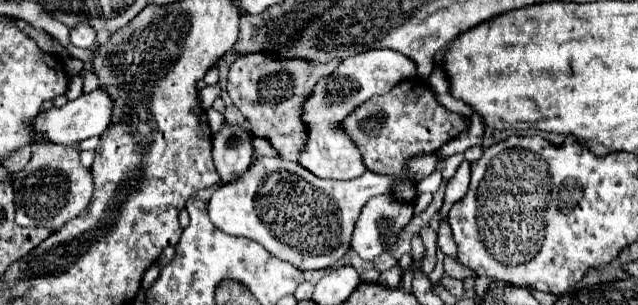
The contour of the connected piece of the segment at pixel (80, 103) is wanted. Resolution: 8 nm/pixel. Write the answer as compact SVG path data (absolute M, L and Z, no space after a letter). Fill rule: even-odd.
M97 88L91 94L83 94L77 100L67 102L63 108L51 108L49 112L37 114L35 122L31 124L35 128L33 130L33 134L35 134L33 140L43 136L43 138L49 138L55 144L77 146L79 142L83 142L87 138L103 134L103 130L107 130L107 126L111 126L111 122L113 122L111 114L113 114L111 94L107 94L107 90L103 90L103 88Z

